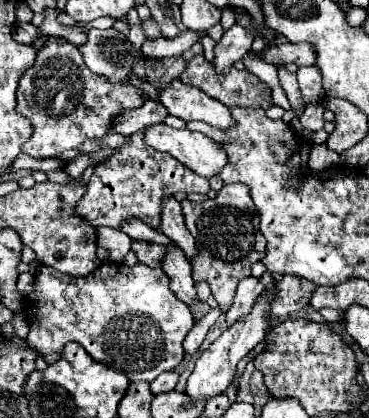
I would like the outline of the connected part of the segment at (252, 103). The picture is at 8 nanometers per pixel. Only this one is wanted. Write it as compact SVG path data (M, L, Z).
M196 55L190 61L186 61L186 69L180 73L178 77L180 81L184 81L186 85L194 85L204 89L204 93L208 93L210 97L216 97L218 101L222 101L226 107L252 107L252 109L268 109L274 105L272 101L272 89L262 83L256 75L252 75L250 71L238 71L234 67L224 69L222 73L218 73L206 59L204 55Z

